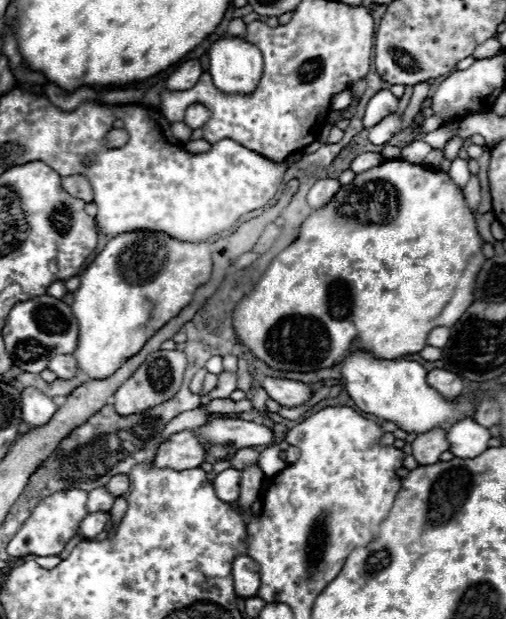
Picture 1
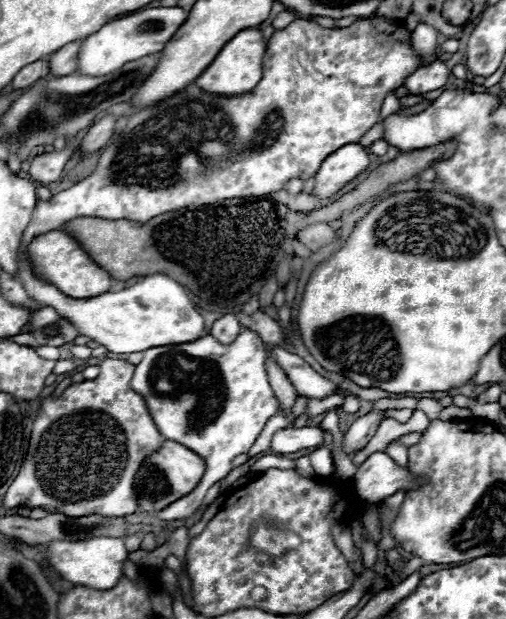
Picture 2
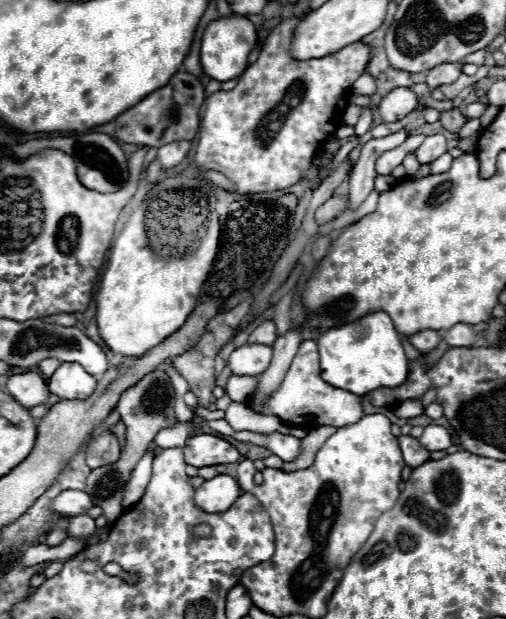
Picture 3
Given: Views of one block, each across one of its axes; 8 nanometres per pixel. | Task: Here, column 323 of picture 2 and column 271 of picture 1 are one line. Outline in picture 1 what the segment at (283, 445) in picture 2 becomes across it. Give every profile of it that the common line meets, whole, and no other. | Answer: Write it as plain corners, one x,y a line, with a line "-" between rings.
214,418
196,432
206,454
216,460
224,460
246,446
268,446
274,442
274,432
264,424
236,418

